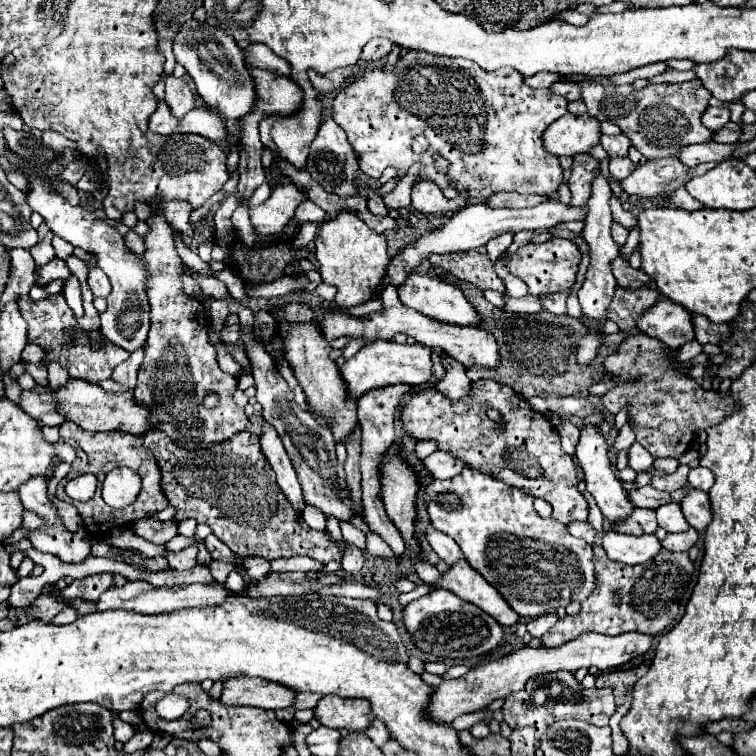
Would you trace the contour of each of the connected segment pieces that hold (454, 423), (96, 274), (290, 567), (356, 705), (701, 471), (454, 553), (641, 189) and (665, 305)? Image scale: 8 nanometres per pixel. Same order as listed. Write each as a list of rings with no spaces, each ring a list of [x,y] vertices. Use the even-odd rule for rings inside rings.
[[[478,380],[472,384],[472,396],[468,400],[448,400],[430,386],[404,402],[400,422],[410,438],[434,440],[438,450],[450,452],[470,468],[546,500],[552,504],[552,518],[558,522],[570,524],[588,518],[588,502],[578,492],[574,458],[560,448],[558,430],[544,414],[534,412],[526,398],[512,392],[512,388],[500,386],[494,380]],[[488,408],[502,412],[502,426],[486,416]]]
[[[92,268],[88,272],[88,286],[94,296],[106,298],[110,292],[110,280],[108,280],[108,276],[104,276],[104,272],[100,268]]]
[[[292,556],[292,558],[278,558],[272,562],[272,572],[320,572],[324,564],[308,558],[308,556]]]
[[[324,696],[314,708],[314,716],[320,724],[336,730],[352,730],[364,732],[374,720],[372,708],[364,698],[340,698],[340,696]]]
[[[702,466],[692,468],[690,474],[688,474],[688,484],[690,484],[692,488],[696,488],[696,490],[708,492],[710,486],[714,484],[714,474],[712,474],[708,468],[702,468]]]
[[[432,526],[426,528],[426,540],[430,542],[430,546],[434,548],[434,552],[436,552],[448,566],[462,558],[462,552],[460,552],[458,544],[456,544],[450,536],[446,536],[444,532],[440,532],[440,530],[432,528]]]
[[[654,158],[638,166],[624,182],[618,184],[628,196],[642,196],[642,198],[670,196],[676,188],[686,184],[688,176],[694,178],[706,174],[714,166],[716,164],[706,162],[698,164],[696,168],[686,168],[676,158]]]
[[[662,298],[652,308],[648,308],[648,312],[640,316],[636,326],[640,328],[640,332],[660,340],[670,348],[682,348],[686,342],[694,340],[690,312],[668,298]]]

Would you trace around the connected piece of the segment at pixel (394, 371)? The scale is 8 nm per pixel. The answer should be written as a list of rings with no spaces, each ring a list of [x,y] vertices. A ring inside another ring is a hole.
[[[382,340],[370,342],[364,348],[360,348],[350,360],[346,360],[346,364],[340,368],[346,396],[358,400],[370,390],[386,388],[392,384],[408,384],[412,388],[418,388],[424,382],[430,382],[432,378],[430,354],[432,350],[424,344],[398,344],[398,342],[382,342]]]

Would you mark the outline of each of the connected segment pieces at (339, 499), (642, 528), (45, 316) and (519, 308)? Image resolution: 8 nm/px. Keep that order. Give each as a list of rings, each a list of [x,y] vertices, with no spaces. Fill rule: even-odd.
[[[194,274],[196,282],[200,284],[202,292],[206,298],[212,300],[224,300],[230,306],[230,312],[236,312],[240,316],[240,326],[244,328],[244,344],[248,348],[248,358],[252,364],[252,376],[256,380],[256,400],[262,406],[262,418],[266,422],[270,422],[278,436],[284,442],[284,448],[296,468],[300,486],[304,490],[304,500],[310,506],[320,508],[326,518],[336,518],[338,522],[348,522],[354,518],[352,512],[352,498],[350,498],[350,488],[346,484],[346,474],[344,474],[344,466],[338,462],[336,458],[336,450],[334,450],[334,438],[330,428],[324,428],[322,424],[318,424],[318,420],[314,420],[312,414],[308,414],[306,410],[302,410],[296,402],[294,402],[294,394],[288,388],[286,380],[278,374],[272,358],[268,356],[268,352],[252,338],[252,328],[254,328],[254,314],[250,308],[234,302],[228,298],[228,290],[224,286],[224,282],[212,278],[212,276],[200,276]]]
[[[634,508],[634,510],[632,510],[632,516],[628,516],[628,520],[624,520],[624,524],[620,524],[620,528],[612,528],[612,524],[610,524],[610,530],[614,530],[614,532],[622,532],[622,534],[632,534],[632,536],[654,534],[656,528],[658,528],[658,524],[656,524],[654,510],[646,510],[646,508]]]
[[[62,294],[48,296],[46,300],[40,300],[40,302],[34,302],[28,296],[22,296],[20,298],[20,312],[22,312],[24,320],[28,322],[28,340],[40,344],[46,350],[46,358],[40,362],[42,366],[48,366],[50,362],[60,362],[70,372],[72,378],[82,378],[82,380],[88,380],[88,382],[100,382],[100,380],[110,378],[114,368],[130,356],[128,352],[124,352],[122,348],[114,346],[108,340],[104,340],[100,348],[90,344],[88,334],[78,328],[74,312],[68,308]],[[70,326],[76,330],[74,336],[68,336],[64,332]]]
[[[506,296],[506,308],[508,312],[524,312],[524,314],[536,314],[542,312],[542,304],[540,298],[536,296],[524,296],[524,298],[510,298]]]

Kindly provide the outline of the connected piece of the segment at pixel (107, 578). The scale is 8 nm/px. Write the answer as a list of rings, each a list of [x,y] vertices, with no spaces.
[[[94,574],[82,580],[74,580],[70,586],[62,590],[64,598],[80,598],[80,600],[98,600],[104,588],[112,584],[112,574]]]

